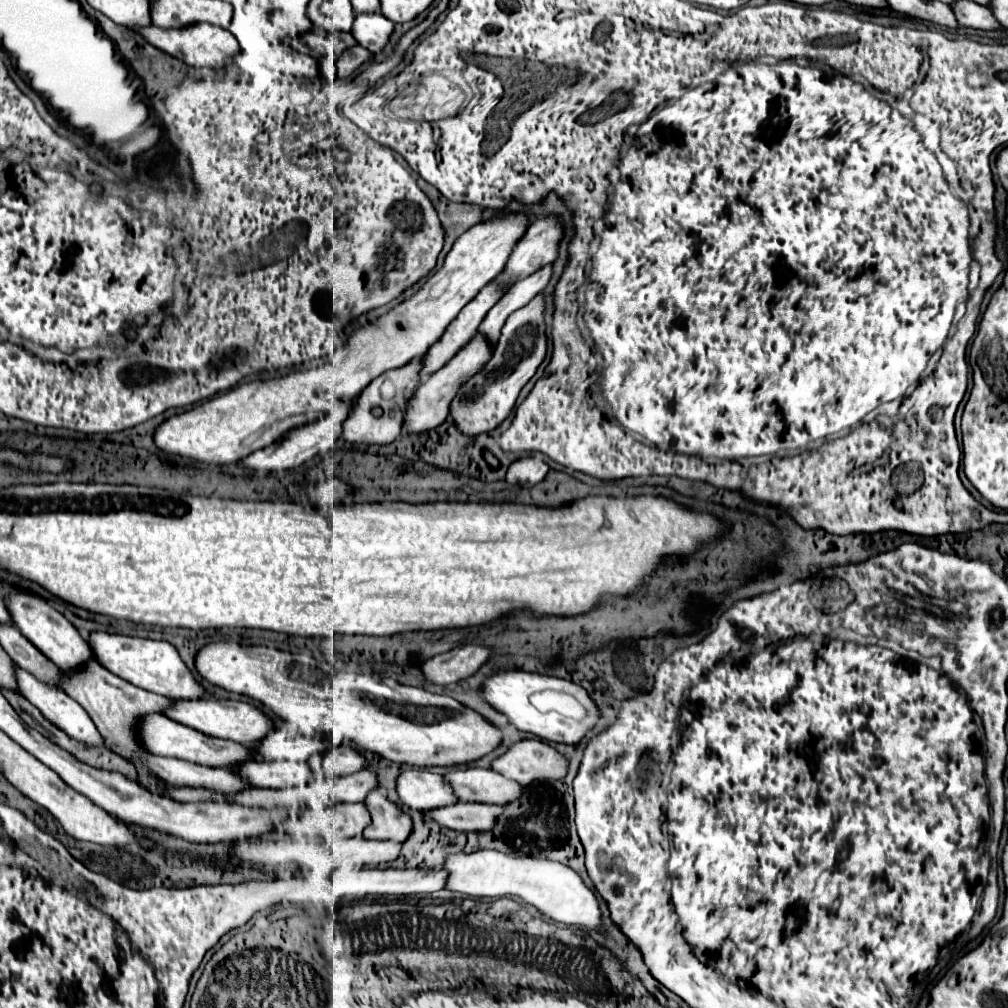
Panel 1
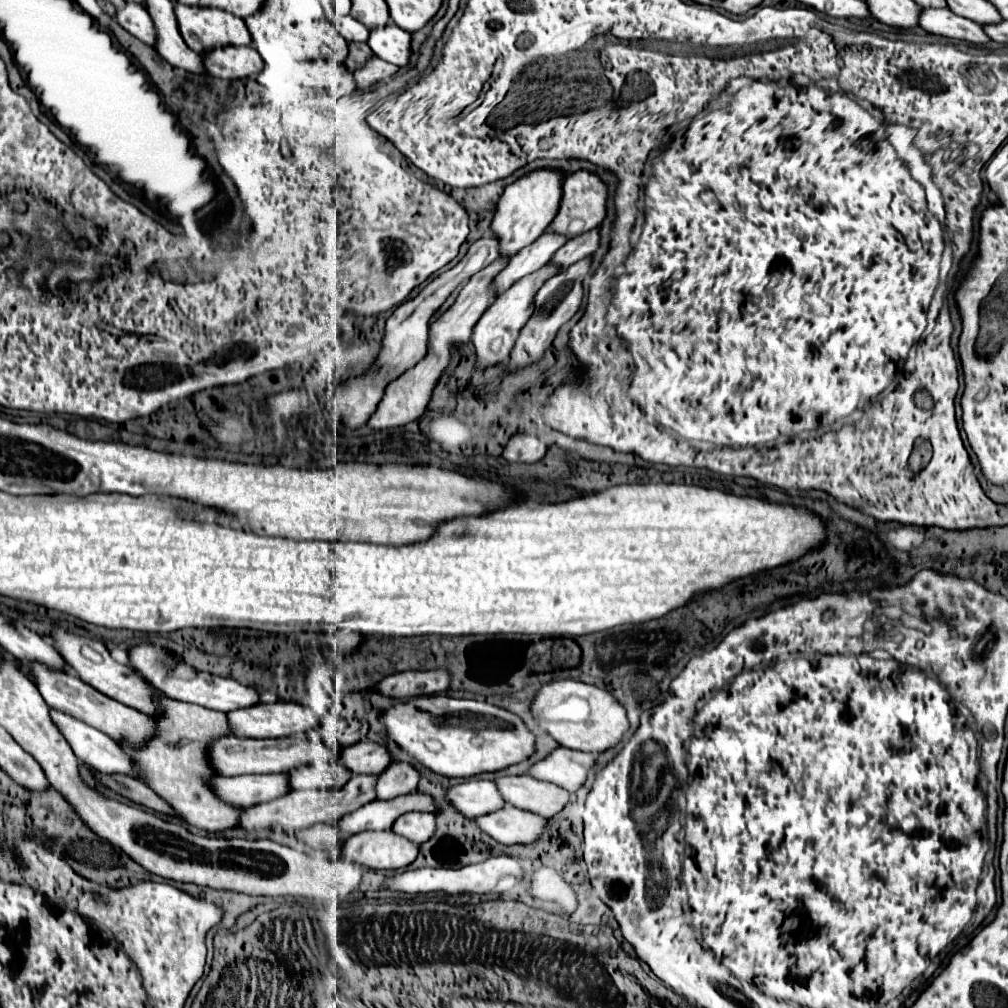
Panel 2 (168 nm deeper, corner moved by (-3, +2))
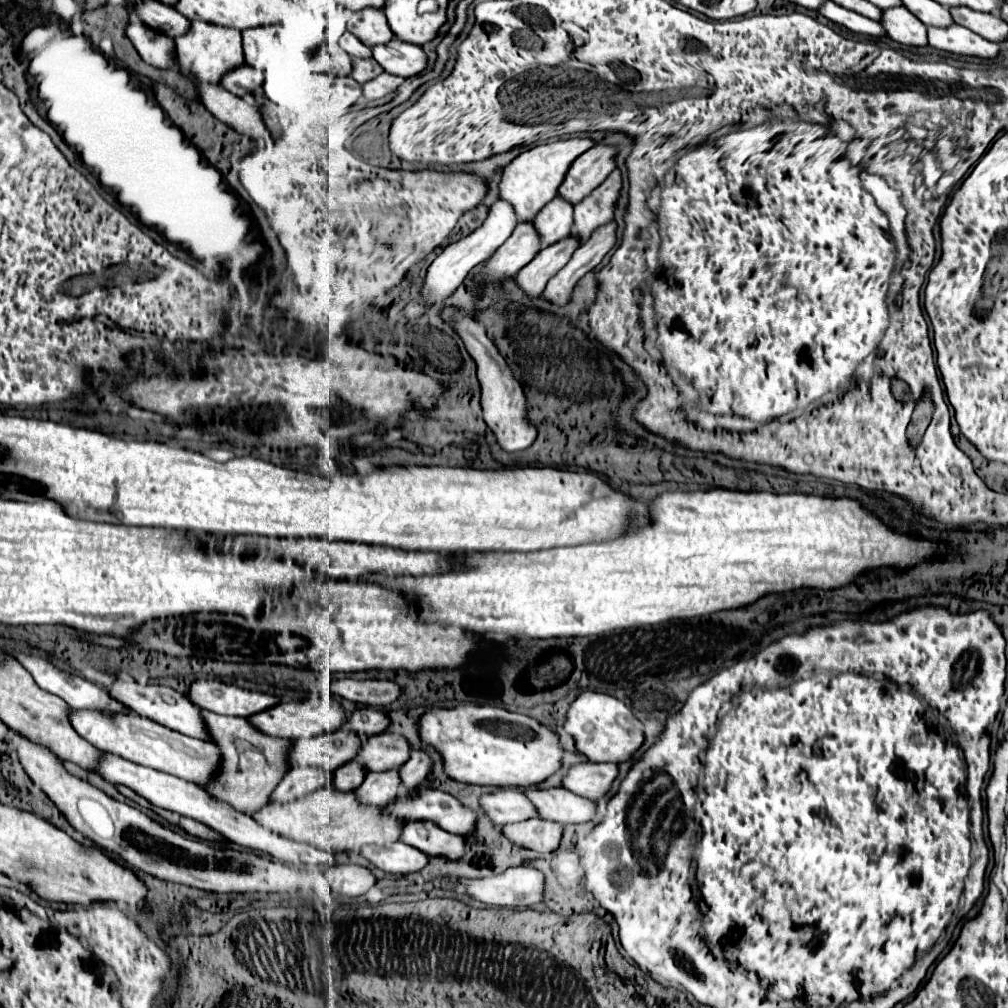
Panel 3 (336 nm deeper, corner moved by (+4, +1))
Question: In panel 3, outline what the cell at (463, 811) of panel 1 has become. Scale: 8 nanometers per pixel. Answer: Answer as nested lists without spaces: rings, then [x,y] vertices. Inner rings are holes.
[[[528,819],[524,823],[504,825],[502,831],[514,843],[540,853],[556,851],[564,835],[564,827],[560,823],[552,823],[544,819]]]

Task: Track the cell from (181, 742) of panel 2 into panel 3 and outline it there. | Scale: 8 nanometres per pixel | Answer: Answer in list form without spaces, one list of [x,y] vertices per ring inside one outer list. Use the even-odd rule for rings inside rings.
[[[202,711],[202,715],[212,735],[212,741],[222,751],[222,769],[218,773],[218,781],[208,783],[208,793],[226,801],[236,811],[242,811],[242,813],[258,811],[264,803],[268,803],[276,783],[280,783],[282,775],[290,769],[288,761],[290,761],[292,741],[270,737],[258,731],[244,717],[226,717],[212,711]]]

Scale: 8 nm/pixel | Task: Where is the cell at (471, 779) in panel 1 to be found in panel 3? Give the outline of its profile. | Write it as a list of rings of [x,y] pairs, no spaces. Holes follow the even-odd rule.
[[[564,787],[560,789],[528,789],[524,791],[538,807],[540,817],[562,825],[588,823],[598,815],[598,805],[586,797],[580,797]]]

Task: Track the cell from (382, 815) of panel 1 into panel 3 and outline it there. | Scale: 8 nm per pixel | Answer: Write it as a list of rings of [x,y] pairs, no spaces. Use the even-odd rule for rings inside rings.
[[[412,821],[402,831],[402,841],[410,847],[424,851],[430,857],[444,857],[450,861],[462,859],[466,839],[438,827],[434,821]]]

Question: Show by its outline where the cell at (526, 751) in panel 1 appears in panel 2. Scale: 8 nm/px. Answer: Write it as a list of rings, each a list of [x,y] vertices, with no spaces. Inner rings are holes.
[[[555,748],[549,756],[541,758],[529,768],[529,774],[537,780],[553,782],[567,792],[577,792],[587,778],[589,768],[593,766],[595,756],[571,748]]]

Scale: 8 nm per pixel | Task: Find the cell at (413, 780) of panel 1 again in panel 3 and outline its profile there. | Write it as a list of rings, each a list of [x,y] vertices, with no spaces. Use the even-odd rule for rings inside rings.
[[[502,789],[496,793],[482,795],[482,807],[496,825],[520,823],[538,817],[536,807],[518,789]]]

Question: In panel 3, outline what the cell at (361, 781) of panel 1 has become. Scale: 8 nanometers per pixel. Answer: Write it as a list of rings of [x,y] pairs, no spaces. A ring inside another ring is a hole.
[[[422,749],[412,751],[410,761],[400,767],[402,789],[412,789],[412,787],[420,785],[432,773],[432,767],[434,767],[434,761],[426,751],[422,751]]]

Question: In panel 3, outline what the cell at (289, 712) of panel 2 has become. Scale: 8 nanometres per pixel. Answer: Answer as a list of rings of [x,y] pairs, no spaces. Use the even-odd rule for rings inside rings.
[[[324,695],[324,701],[318,697],[318,699],[280,703],[272,709],[258,713],[258,715],[252,715],[250,723],[254,723],[254,727],[258,727],[262,733],[268,733],[268,735],[274,735],[274,737],[300,739],[300,737],[316,737],[316,735],[322,735],[322,733],[338,731],[346,723],[346,717],[344,717],[342,705],[332,695]]]

